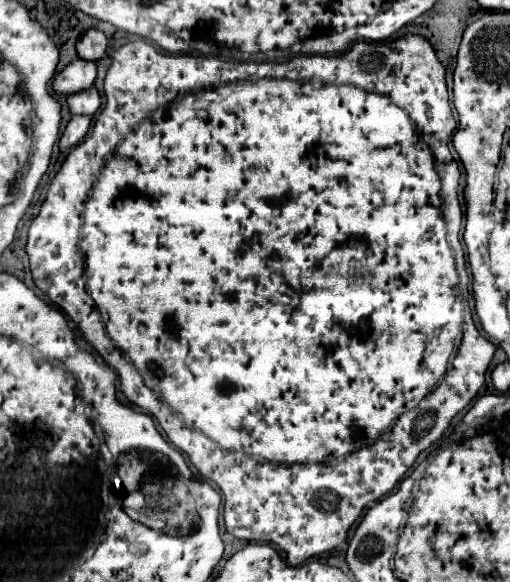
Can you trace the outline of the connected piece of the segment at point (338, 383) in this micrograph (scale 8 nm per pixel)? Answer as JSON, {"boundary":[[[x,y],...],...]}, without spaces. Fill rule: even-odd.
{"boundary":[[[410,34],[410,36],[404,36],[404,38],[398,38],[398,40],[390,40],[390,42],[370,42],[370,44],[368,44],[368,42],[356,42],[356,44],[352,44],[352,46],[350,46],[350,50],[346,50],[346,52],[342,52],[342,54],[334,54],[334,56],[300,56],[300,58],[298,58],[298,60],[292,60],[292,62],[286,62],[286,64],[282,64],[282,66],[280,66],[280,64],[278,64],[278,66],[274,66],[274,72],[272,72],[272,66],[270,66],[270,64],[226,64],[226,62],[224,62],[224,60],[220,60],[220,58],[202,58],[202,56],[188,56],[188,54],[168,54],[168,52],[162,52],[162,50],[158,50],[158,48],[156,48],[156,46],[154,46],[154,44],[150,44],[150,42],[146,42],[146,40],[136,40],[136,42],[130,42],[130,44],[124,44],[124,46],[122,46],[122,48],[120,48],[120,50],[118,50],[118,52],[116,52],[116,54],[114,54],[114,56],[112,56],[112,64],[110,64],[110,68],[108,68],[108,74],[106,74],[106,78],[104,78],[104,92],[106,92],[106,106],[104,106],[104,110],[102,110],[102,112],[100,112],[100,116],[98,116],[98,122],[96,122],[96,124],[94,124],[94,128],[92,128],[92,134],[90,134],[90,136],[88,136],[88,138],[86,138],[86,140],[84,140],[84,142],[82,142],[82,144],[78,144],[78,146],[76,146],[76,148],[74,148],[74,150],[72,150],[72,152],[70,152],[70,154],[68,154],[68,158],[66,158],[66,160],[64,160],[64,164],[62,164],[62,168],[60,168],[60,170],[58,170],[58,174],[56,174],[56,178],[54,178],[54,180],[52,180],[52,184],[50,184],[50,188],[48,188],[48,196],[46,196],[46,200],[44,200],[44,204],[42,204],[42,205],[41,205],[41,208],[40,208],[40,212],[39,212],[39,214],[38,214],[38,216],[36,216],[36,218],[34,218],[34,220],[32,220],[32,224],[30,224],[30,228],[28,228],[28,244],[26,244],[26,252],[28,252],[28,256],[30,256],[30,270],[32,270],[32,278],[34,278],[34,284],[36,284],[36,286],[38,286],[38,288],[40,288],[40,290],[42,290],[42,292],[44,292],[44,294],[46,294],[46,296],[48,296],[48,298],[50,298],[50,300],[52,300],[52,302],[54,302],[54,304],[56,304],[56,306],[58,306],[58,308],[62,308],[62,310],[64,310],[64,312],[66,312],[66,314],[68,314],[68,316],[70,316],[70,320],[72,320],[72,322],[74,322],[74,324],[76,324],[76,326],[78,326],[78,332],[80,332],[80,338],[82,338],[82,340],[84,340],[84,342],[88,342],[88,344],[90,344],[90,346],[92,346],[92,348],[94,348],[94,350],[96,350],[96,352],[98,352],[98,354],[100,354],[100,356],[102,356],[102,360],[104,360],[104,362],[106,362],[106,366],[110,366],[110,368],[112,368],[112,370],[116,370],[116,374],[118,374],[118,380],[120,380],[120,390],[122,390],[122,394],[124,394],[124,396],[126,396],[126,400],[128,400],[128,402],[132,402],[132,404],[134,404],[134,406],[138,406],[138,408],[142,408],[142,410],[146,410],[146,412],[148,412],[148,414],[152,414],[152,416],[154,416],[154,418],[156,418],[156,420],[158,420],[158,424],[160,424],[160,426],[162,426],[162,430],[164,430],[164,432],[166,432],[166,436],[168,436],[168,440],[170,440],[170,442],[172,442],[172,444],[174,444],[174,446],[176,446],[176,448],[178,448],[178,450],[182,450],[182,452],[186,452],[186,454],[188,454],[188,458],[190,458],[190,462],[192,462],[192,464],[194,464],[194,466],[196,466],[196,468],[198,468],[198,470],[197,470],[197,469],[196,469],[196,468],[190,468],[190,472],[192,472],[192,470],[193,470],[193,469],[194,469],[194,470],[193,470],[193,474],[194,474],[194,475],[196,475],[196,476],[197,476],[197,477],[198,477],[198,476],[200,476],[200,474],[202,474],[202,476],[204,476],[204,478],[208,478],[208,479],[204,479],[204,481],[206,481],[206,484],[210,484],[210,486],[212,486],[212,488],[214,488],[214,490],[216,490],[216,492],[217,492],[217,491],[218,491],[218,492],[219,492],[219,493],[218,493],[218,494],[220,494],[220,505],[221,505],[221,503],[222,503],[222,502],[223,502],[223,505],[224,505],[224,507],[223,507],[223,508],[224,508],[224,512],[223,512],[223,516],[224,516],[224,522],[225,522],[225,526],[226,526],[226,530],[228,530],[228,532],[230,532],[230,534],[234,534],[234,530],[236,530],[236,528],[246,528],[246,532],[250,532],[250,536],[252,536],[252,537],[253,537],[253,538],[252,538],[252,540],[253,540],[253,541],[248,541],[248,542],[249,542],[249,543],[260,543],[260,542],[262,542],[262,543],[265,543],[265,542],[268,542],[268,544],[276,544],[276,546],[278,546],[278,548],[282,548],[282,550],[284,550],[284,552],[286,552],[286,554],[288,554],[288,560],[290,560],[290,562],[292,562],[292,566],[298,566],[298,564],[302,564],[302,562],[306,562],[306,560],[308,560],[308,558],[310,558],[310,556],[318,556],[318,554],[324,554],[324,552],[330,552],[330,550],[334,550],[334,548],[336,548],[336,546],[338,546],[338,544],[342,544],[342,542],[344,542],[344,540],[346,540],[346,534],[348,534],[348,530],[350,530],[350,526],[352,526],[352,524],[354,524],[354,522],[356,522],[356,518],[358,518],[358,516],[360,516],[360,514],[362,514],[362,510],[364,510],[364,508],[366,508],[366,506],[368,506],[368,504],[374,504],[374,502],[378,502],[378,500],[380,500],[380,498],[382,498],[382,496],[384,496],[384,494],[388,494],[388,492],[390,492],[390,490],[392,490],[392,488],[394,488],[394,486],[396,486],[396,484],[398,484],[398,480],[402,480],[402,476],[404,476],[404,474],[406,474],[406,470],[408,470],[408,468],[410,468],[410,466],[412,466],[412,464],[414,464],[414,460],[416,460],[416,458],[418,458],[418,454],[420,454],[420,452],[422,452],[422,450],[426,450],[426,448],[428,448],[428,446],[430,446],[430,444],[432,444],[432,442],[436,442],[436,440],[438,440],[438,438],[440,438],[440,436],[442,436],[442,434],[444,434],[444,432],[446,432],[446,428],[448,428],[448,426],[450,426],[450,420],[452,420],[452,418],[454,418],[454,416],[456,416],[456,414],[458,414],[458,412],[462,412],[462,410],[464,410],[464,408],[466,408],[466,406],[468,406],[468,404],[470,404],[470,400],[472,400],[472,398],[474,398],[474,396],[476,396],[476,392],[478,392],[478,390],[480,390],[480,388],[482,388],[482,386],[484,386],[484,374],[486,374],[486,370],[488,370],[488,364],[490,364],[490,360],[492,360],[492,354],[494,354],[494,344],[492,344],[492,342],[490,342],[490,340],[488,340],[488,338],[484,338],[484,336],[480,336],[480,332],[478,332],[478,330],[476,330],[476,326],[475,326],[475,324],[474,324],[474,320],[473,320],[473,310],[472,310],[472,306],[471,306],[471,304],[470,304],[470,301],[469,301],[469,300],[470,300],[470,293],[469,293],[469,289],[468,289],[468,288],[469,288],[469,284],[470,284],[470,282],[471,282],[471,278],[470,278],[470,276],[469,276],[469,275],[468,275],[468,273],[467,273],[467,269],[466,269],[466,266],[467,266],[467,264],[466,264],[466,261],[465,261],[465,255],[464,255],[464,250],[463,250],[463,245],[462,245],[462,244],[461,244],[461,242],[460,242],[460,240],[459,240],[459,231],[460,231],[460,230],[461,230],[461,228],[462,228],[462,225],[463,225],[463,220],[462,220],[462,218],[463,218],[463,211],[462,211],[462,207],[461,207],[461,204],[460,204],[460,200],[459,200],[459,188],[458,188],[458,187],[459,187],[459,179],[460,179],[460,176],[461,176],[461,173],[460,173],[460,170],[459,170],[459,167],[458,167],[458,164],[456,164],[456,160],[454,160],[454,158],[452,158],[452,156],[450,156],[450,150],[446,150],[446,148],[448,148],[448,142],[450,142],[450,136],[452,136],[452,132],[454,132],[454,128],[456,128],[456,124],[454,124],[454,118],[452,118],[452,112],[450,112],[450,104],[448,104],[448,90],[446,90],[446,80],[444,80],[444,72],[446,72],[446,70],[444,70],[444,66],[442,66],[442,62],[440,62],[440,60],[438,60],[438,58],[436,58],[436,52],[434,52],[434,48],[432,48],[432,46],[430,46],[430,42],[428,42],[428,40],[426,40],[426,38],[422,38],[422,36],[412,36],[412,34]],[[336,82],[360,82],[360,86],[356,86],[356,88],[352,88],[352,86],[348,86],[348,84],[336,84]],[[196,430],[198,430],[198,432],[204,432],[204,436],[208,436],[208,438],[194,438],[194,436],[196,436]],[[386,436],[390,436],[390,440],[388,440],[388,442],[390,442],[390,444],[374,444],[374,442],[382,442],[382,440],[384,440],[384,438],[386,438]],[[350,452],[352,452],[352,462],[344,462],[344,458],[346,458],[346,456],[348,456],[348,454],[350,454]]]}

